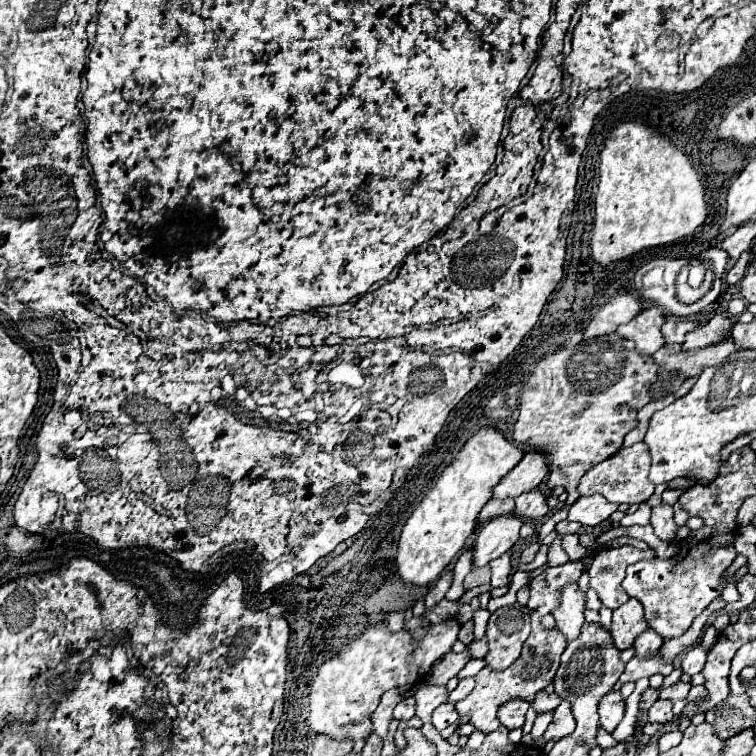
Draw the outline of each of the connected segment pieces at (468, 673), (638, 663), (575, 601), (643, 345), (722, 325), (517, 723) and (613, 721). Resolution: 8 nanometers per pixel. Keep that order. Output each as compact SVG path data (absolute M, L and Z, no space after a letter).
M470 660L467 665L458 673L457 677L459 680L467 677L474 677L485 666L485 660Z
M655 651L655 655L647 657L647 659L633 657L633 659L625 665L625 671L623 671L623 675L621 675L621 683L637 681L639 677L651 677L651 675L655 675L655 673L669 675L673 669L675 669L673 663L667 663L665 659L661 659L659 651Z
M569 583L567 587L563 587L559 601L559 607L553 609L551 615L555 617L561 633L571 641L581 633L581 627L585 623L585 597L577 583Z
M647 307L643 309L635 319L631 319L625 325L619 325L617 333L625 339L635 341L637 351L645 355L653 355L657 349L665 345L665 339L661 335L661 325L665 323L665 313L661 307Z
M715 313L713 319L709 319L701 329L697 331L691 331L685 335L685 343L683 343L683 349L697 349L697 347L707 347L707 345L713 345L713 343L719 343L723 341L729 331L733 327L733 321L723 317L721 313Z
M513 699L507 701L503 707L499 707L499 723L507 729L517 729L523 727L525 723L525 711L529 709L527 701L521 699Z
M609 691L607 695L603 695L603 699L599 699L599 725L605 731L611 733L623 719L623 713L625 701L621 699L619 691Z

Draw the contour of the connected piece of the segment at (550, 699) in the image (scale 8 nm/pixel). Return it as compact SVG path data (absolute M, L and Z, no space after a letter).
M545 687L545 689L539 691L539 695L535 697L533 707L537 709L537 713L543 713L543 711L553 711L553 709L557 709L559 703L561 703L561 699L555 695L553 687Z

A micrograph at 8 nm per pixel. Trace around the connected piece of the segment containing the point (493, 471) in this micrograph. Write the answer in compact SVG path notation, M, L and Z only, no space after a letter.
M481 427L467 439L457 457L443 469L435 487L423 497L403 525L397 547L397 567L405 583L431 585L441 575L475 531L477 515L493 495L491 489L523 459L523 455L525 449L509 441L495 427Z

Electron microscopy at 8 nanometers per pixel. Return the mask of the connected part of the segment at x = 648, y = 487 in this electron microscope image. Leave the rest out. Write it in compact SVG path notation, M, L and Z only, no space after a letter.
M637 443L629 449L623 449L619 455L613 455L599 465L595 465L591 471L587 471L579 483L579 493L609 493L607 499L613 503L645 503L651 495L655 485L649 481L649 467L651 467L651 453L647 451L645 443Z

